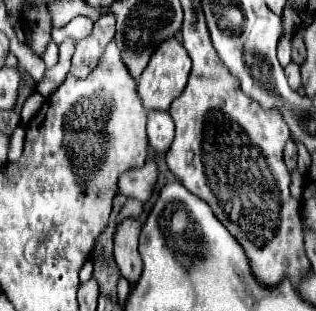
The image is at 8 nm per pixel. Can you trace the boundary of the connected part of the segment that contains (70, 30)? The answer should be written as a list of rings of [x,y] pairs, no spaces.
[[[76,16],[72,22],[68,22],[64,28],[56,28],[56,32],[52,32],[52,40],[56,44],[62,44],[62,40],[66,38],[74,38],[74,40],[82,40],[92,32],[92,20],[86,16]]]

